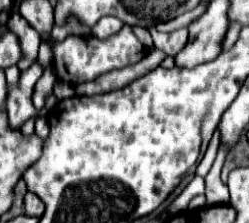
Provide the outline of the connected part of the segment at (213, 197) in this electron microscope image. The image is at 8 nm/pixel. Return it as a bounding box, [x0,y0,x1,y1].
[206,153,228,205]

